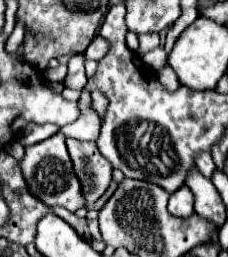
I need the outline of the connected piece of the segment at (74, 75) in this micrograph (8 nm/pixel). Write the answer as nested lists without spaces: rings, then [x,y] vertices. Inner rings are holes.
[[[76,54],[68,62],[68,76],[64,80],[66,88],[82,90],[86,86],[86,74],[84,74],[84,54]]]

